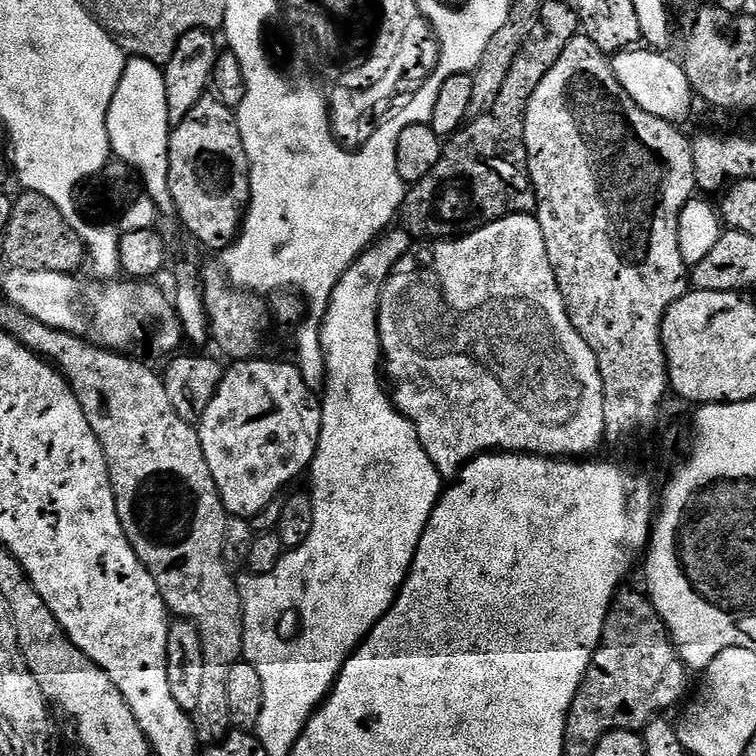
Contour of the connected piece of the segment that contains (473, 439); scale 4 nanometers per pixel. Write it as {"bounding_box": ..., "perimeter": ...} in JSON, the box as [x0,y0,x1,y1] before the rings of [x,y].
{"bounding_box":[378,214,606,478],"perimeter":[[[532,214],[503,216],[501,220],[473,227],[469,232],[472,232],[469,236],[461,235],[459,238],[413,243],[412,249],[400,259],[382,290],[378,330],[382,364],[386,369],[392,403],[411,422],[414,430],[418,430],[418,438],[426,454],[430,454],[430,462],[434,462],[444,478],[459,476],[466,464],[485,454],[527,454],[532,458],[591,457],[588,455],[598,451],[600,443],[606,440],[604,382],[594,350],[590,350],[586,338],[582,338],[582,334],[578,334],[570,322],[554,266],[550,266],[550,254],[546,250],[546,238],[542,234],[540,221]]]}

